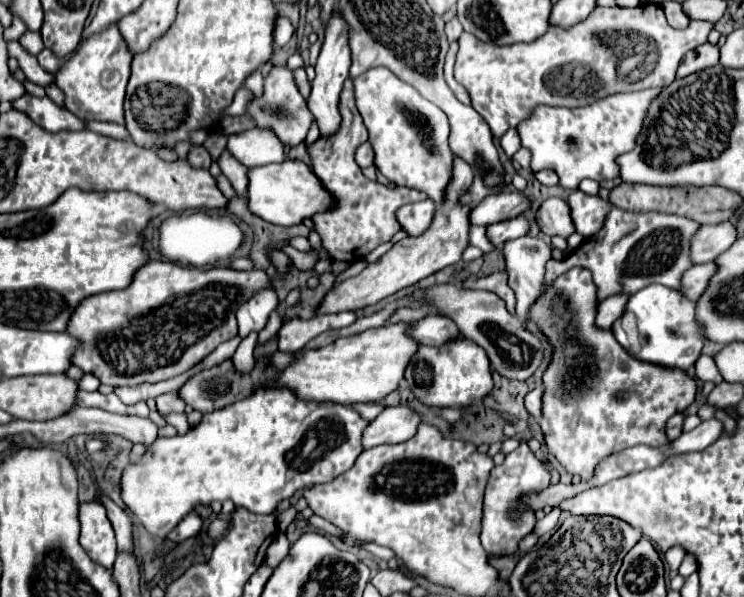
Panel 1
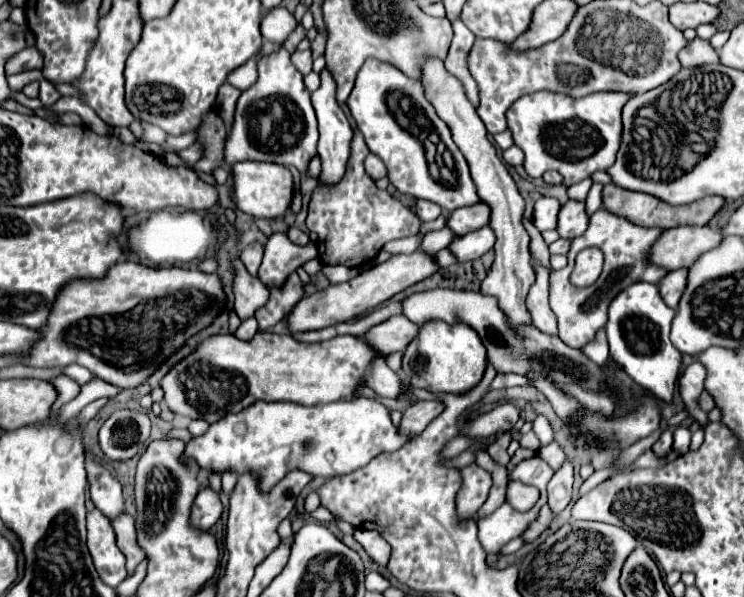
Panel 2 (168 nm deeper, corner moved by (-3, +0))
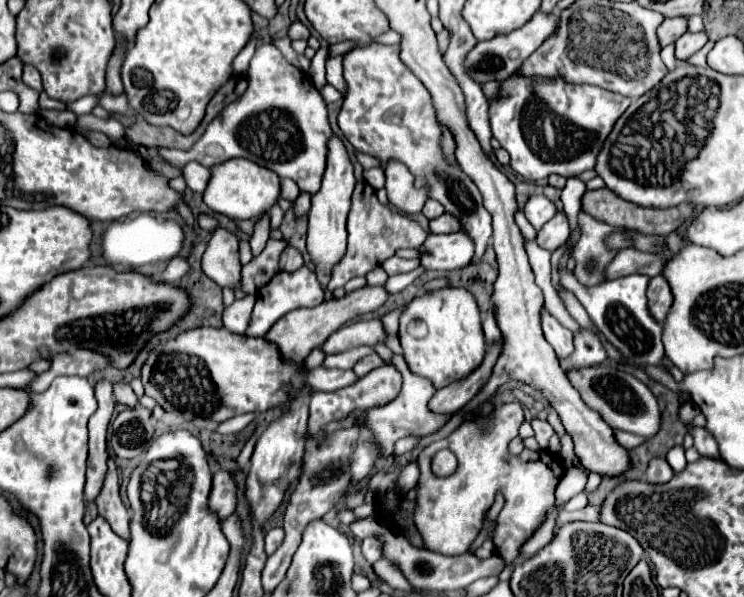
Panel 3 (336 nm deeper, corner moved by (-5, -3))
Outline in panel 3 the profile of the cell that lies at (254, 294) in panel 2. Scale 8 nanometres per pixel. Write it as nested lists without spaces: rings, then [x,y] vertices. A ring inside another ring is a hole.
[[[224,228],[214,230],[202,256],[202,270],[208,278],[212,278],[222,288],[234,286],[236,298],[246,296],[244,292],[238,290],[242,264],[238,260],[238,238],[232,232]]]

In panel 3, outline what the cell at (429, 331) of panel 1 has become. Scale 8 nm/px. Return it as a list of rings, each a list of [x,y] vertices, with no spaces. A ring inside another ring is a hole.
[[[368,320],[368,322],[352,322],[342,328],[338,328],[334,334],[328,336],[328,340],[322,344],[324,354],[338,354],[362,344],[376,346],[376,342],[384,342],[386,334],[382,330],[380,320]]]

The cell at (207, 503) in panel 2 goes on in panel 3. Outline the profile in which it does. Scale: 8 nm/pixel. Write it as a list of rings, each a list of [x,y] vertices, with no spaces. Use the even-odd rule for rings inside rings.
[[[220,468],[214,474],[214,486],[210,492],[210,508],[220,516],[220,520],[230,516],[236,510],[236,492],[238,492],[238,486],[232,474]]]

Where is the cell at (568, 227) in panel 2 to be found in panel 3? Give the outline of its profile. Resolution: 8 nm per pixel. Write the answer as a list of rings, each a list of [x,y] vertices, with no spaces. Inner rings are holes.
[[[556,214],[550,222],[546,222],[538,234],[536,234],[536,242],[538,246],[542,246],[548,252],[558,250],[570,236],[570,228],[568,228],[568,218],[564,214]]]

